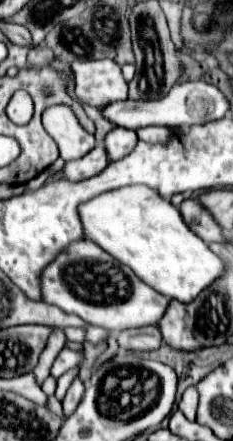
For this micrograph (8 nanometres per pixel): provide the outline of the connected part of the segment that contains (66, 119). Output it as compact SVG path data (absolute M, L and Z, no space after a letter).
M53 105L43 111L43 127L55 139L61 159L73 161L95 147L95 137L87 133L67 105Z

